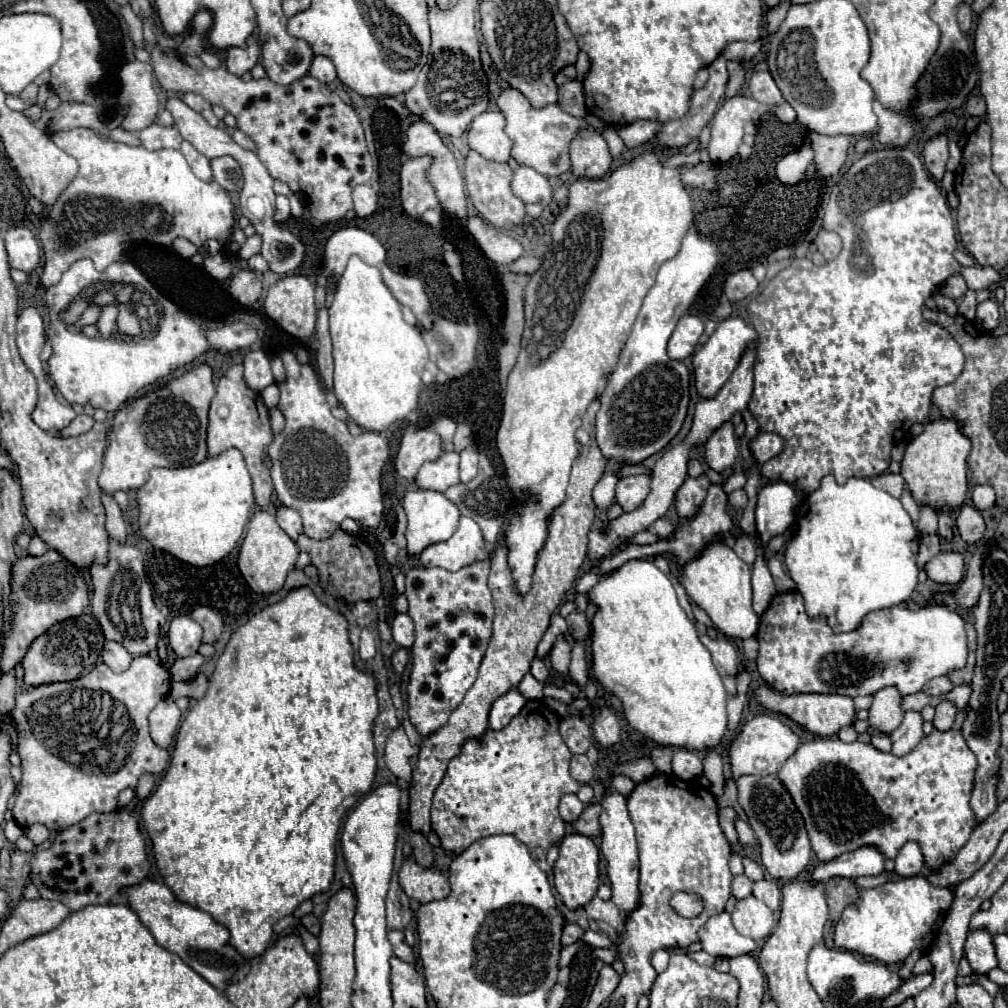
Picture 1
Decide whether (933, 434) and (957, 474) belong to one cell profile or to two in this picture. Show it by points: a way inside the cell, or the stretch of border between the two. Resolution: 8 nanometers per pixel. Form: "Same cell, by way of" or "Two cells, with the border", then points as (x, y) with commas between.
Same cell, by way of (943, 440), (952, 465)

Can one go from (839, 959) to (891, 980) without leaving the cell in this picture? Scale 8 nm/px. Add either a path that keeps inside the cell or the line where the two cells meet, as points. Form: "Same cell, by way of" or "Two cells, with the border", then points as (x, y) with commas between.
Same cell, by way of (886, 986)

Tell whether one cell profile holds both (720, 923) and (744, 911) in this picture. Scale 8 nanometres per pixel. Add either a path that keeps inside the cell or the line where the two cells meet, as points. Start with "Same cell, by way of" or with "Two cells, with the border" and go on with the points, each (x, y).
Two cells, with the border (732, 913), (732, 923), (735, 927), (735, 930), (737, 930), (739, 934), (752, 938), (760, 944)

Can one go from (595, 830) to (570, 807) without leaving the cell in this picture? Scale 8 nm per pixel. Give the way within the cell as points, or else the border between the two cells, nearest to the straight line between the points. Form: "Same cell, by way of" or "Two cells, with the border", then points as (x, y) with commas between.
Two cells, with the border (568, 825), (570, 823), (573, 823), (575, 820), (579, 819), (579, 816), (581, 815), (581, 812), (583, 812), (585, 806)

